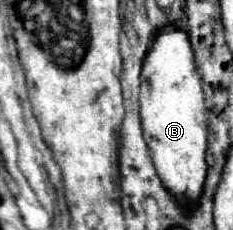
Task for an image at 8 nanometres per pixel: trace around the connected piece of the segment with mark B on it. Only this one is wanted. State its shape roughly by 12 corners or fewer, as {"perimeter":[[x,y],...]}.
{"perimeter":[[160,28],[140,118],[170,194],[206,180],[208,108],[190,36]]}

